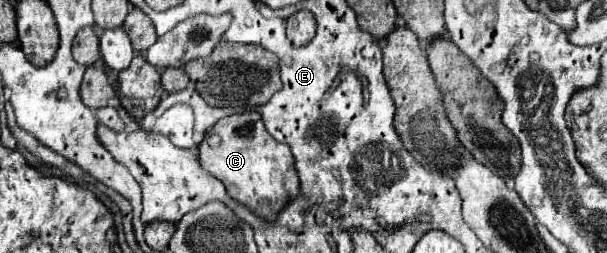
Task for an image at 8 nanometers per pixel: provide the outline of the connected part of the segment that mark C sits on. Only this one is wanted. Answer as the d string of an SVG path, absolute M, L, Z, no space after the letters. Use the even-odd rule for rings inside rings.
M242 112L222 118L210 132L218 134L220 142L210 146L206 140L200 144L200 164L206 172L220 178L226 192L244 206L266 220L274 220L286 202L298 196L298 176L294 158L286 144L276 142L264 128L258 112ZM252 130L252 132L240 132Z

